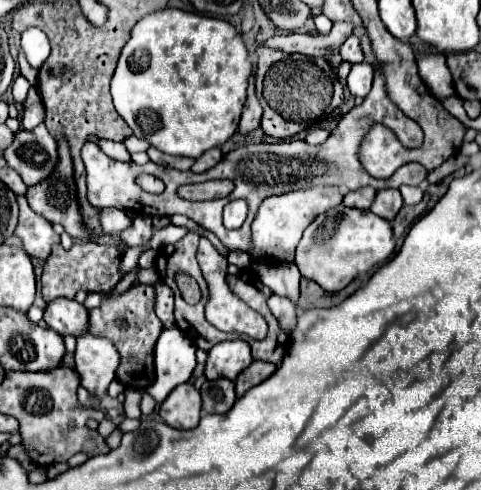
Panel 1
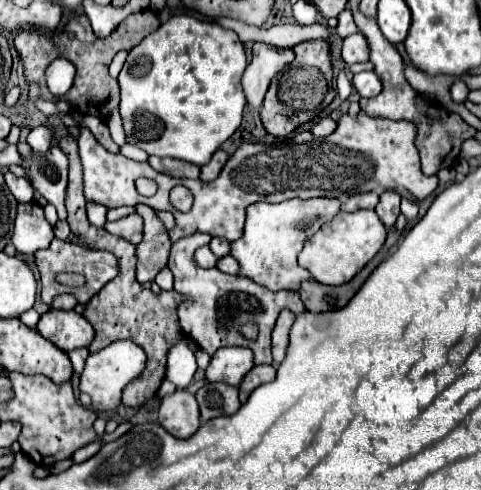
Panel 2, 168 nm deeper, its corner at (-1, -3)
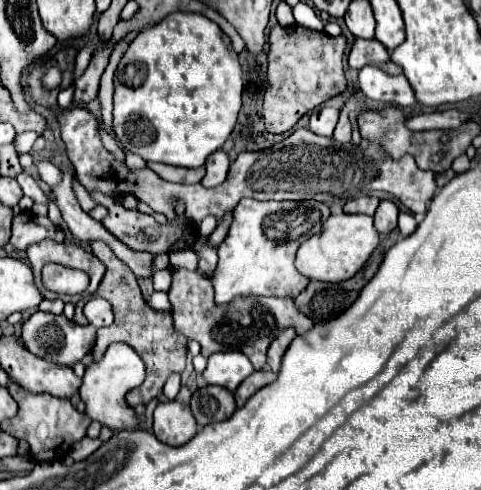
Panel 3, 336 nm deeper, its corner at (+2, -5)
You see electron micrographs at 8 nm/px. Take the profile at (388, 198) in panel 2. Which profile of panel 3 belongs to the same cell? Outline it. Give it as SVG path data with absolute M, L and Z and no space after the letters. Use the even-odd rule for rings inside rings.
M382 200L376 214L374 214L374 228L380 232L380 236L390 234L398 224L398 206L390 200Z

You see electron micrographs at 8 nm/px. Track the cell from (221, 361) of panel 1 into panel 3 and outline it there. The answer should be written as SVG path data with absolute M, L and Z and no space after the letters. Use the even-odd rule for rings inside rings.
M216 352L208 358L208 366L202 376L208 384L216 384L234 392L252 372L254 372L254 366L248 362L244 354Z

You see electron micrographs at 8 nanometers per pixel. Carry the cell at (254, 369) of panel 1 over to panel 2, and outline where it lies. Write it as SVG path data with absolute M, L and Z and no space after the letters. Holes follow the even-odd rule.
M253 366L251 372L247 372L247 376L243 378L241 386L239 386L239 400L241 402L247 402L249 394L261 386L261 384L267 384L271 380L275 380L275 366Z

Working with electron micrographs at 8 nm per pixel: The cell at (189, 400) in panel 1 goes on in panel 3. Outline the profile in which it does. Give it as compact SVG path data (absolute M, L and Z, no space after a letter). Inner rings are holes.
M172 400L154 410L154 436L168 446L182 446L196 434L196 420L188 406Z

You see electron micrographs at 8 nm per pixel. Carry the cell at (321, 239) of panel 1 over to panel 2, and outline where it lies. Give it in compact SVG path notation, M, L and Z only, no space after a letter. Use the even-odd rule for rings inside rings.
M373 210L339 212L305 242L303 250L299 252L299 266L309 270L311 278L321 284L341 286L349 282L383 248L385 238L387 230Z

